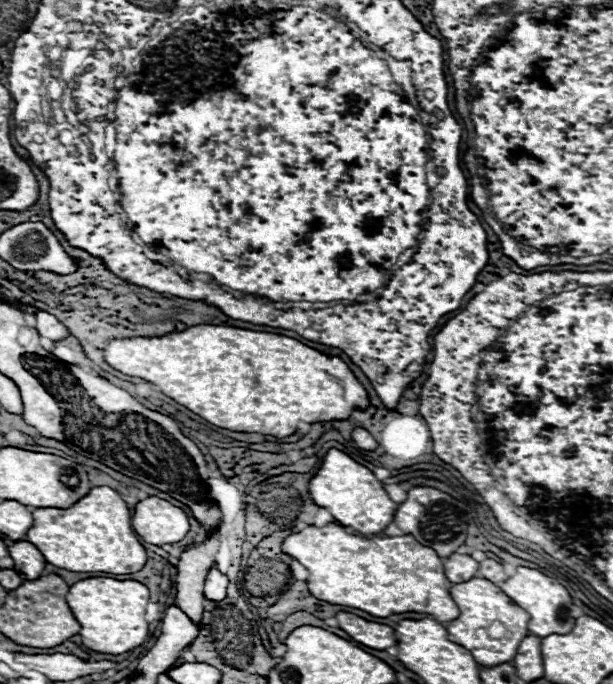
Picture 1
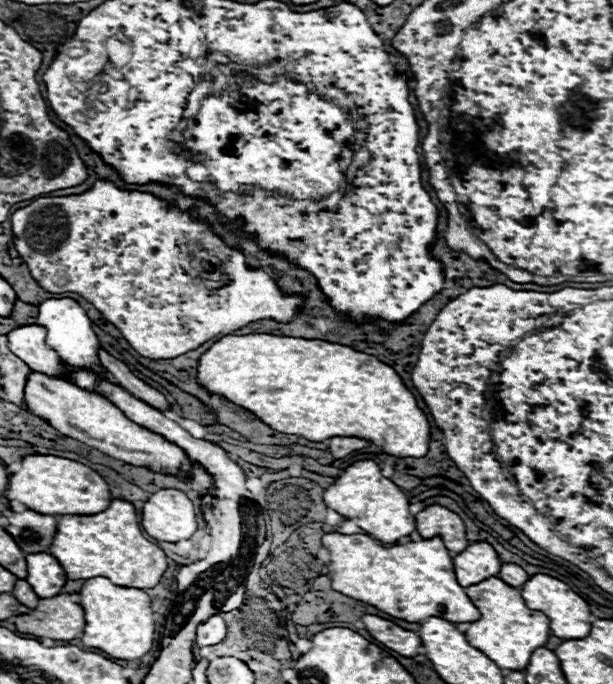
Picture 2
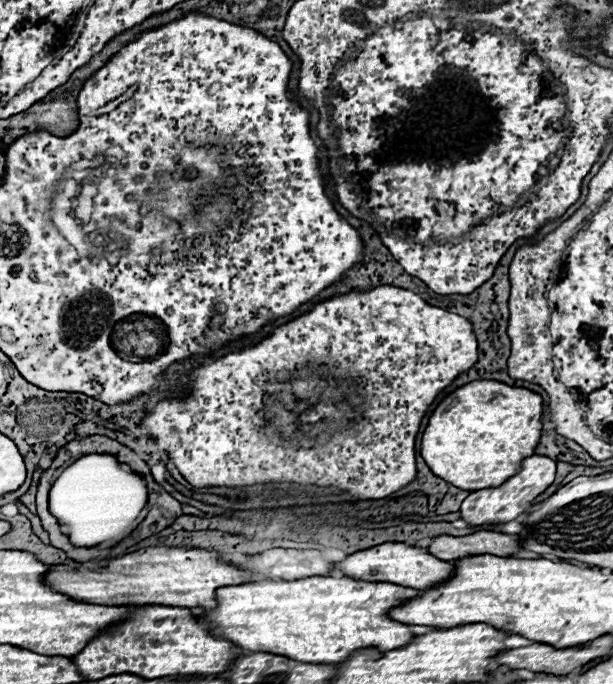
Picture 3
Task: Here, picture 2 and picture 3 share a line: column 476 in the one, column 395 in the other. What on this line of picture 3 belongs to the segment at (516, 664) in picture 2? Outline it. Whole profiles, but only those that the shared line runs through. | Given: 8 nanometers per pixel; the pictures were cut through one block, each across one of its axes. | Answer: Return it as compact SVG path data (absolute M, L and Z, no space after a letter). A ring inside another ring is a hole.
M320 576L294 582L260 580L256 584L220 588L216 592L216 612L196 610L196 614L214 624L212 632L216 636L226 636L244 650L270 652L310 664L340 664L360 648L388 652L410 644L416 634L410 626L392 620L390 610L420 594L422 590L392 582L366 582L346 576Z

